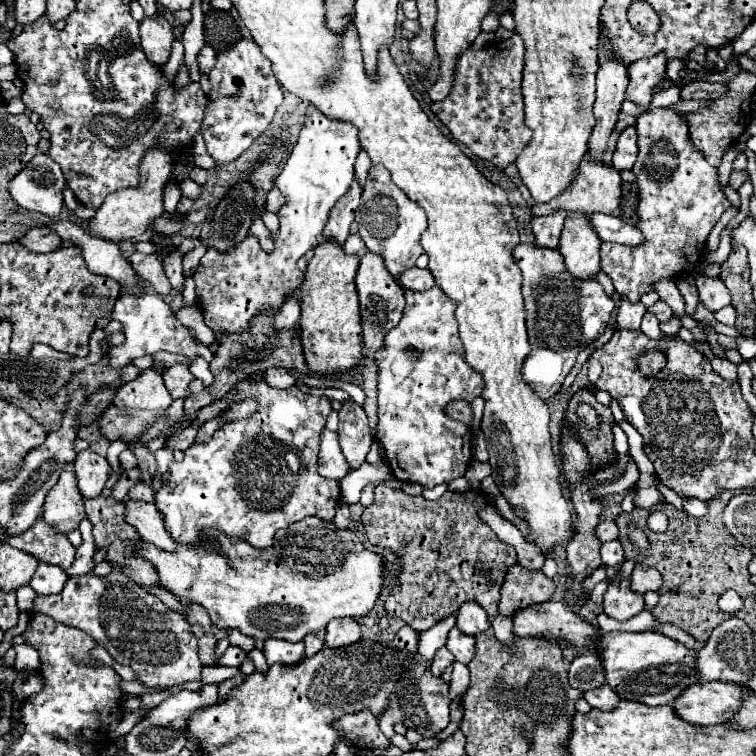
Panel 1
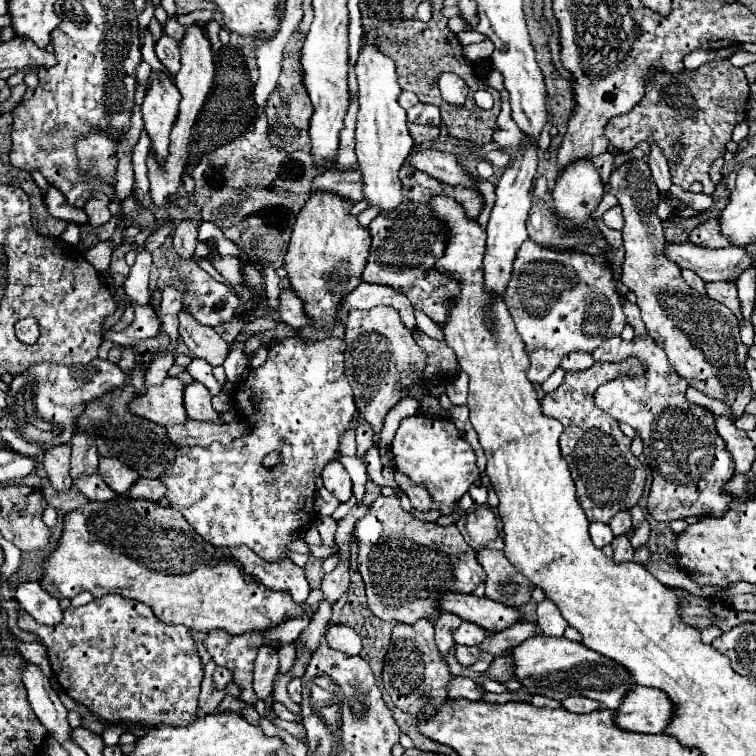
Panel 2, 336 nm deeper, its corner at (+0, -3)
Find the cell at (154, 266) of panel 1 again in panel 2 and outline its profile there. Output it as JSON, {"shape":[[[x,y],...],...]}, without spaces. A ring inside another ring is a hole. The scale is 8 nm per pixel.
{"shape":[[[185,309],[179,313],[179,335],[185,339],[185,345],[193,357],[201,357],[213,367],[223,365],[229,345],[213,331],[213,327],[197,325],[197,321],[193,321]]]}

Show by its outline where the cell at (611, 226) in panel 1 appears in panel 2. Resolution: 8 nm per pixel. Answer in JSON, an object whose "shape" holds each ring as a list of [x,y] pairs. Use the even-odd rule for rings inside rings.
{"shape":[[[667,243],[665,257],[683,269],[695,271],[703,281],[731,281],[753,263],[741,247],[705,249],[693,243]]]}

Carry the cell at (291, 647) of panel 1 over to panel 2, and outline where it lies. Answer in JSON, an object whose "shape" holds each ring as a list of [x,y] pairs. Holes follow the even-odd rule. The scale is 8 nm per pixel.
{"shape":[[[293,677],[287,683],[287,691],[289,691],[289,697],[293,703],[301,703],[301,677]]]}

